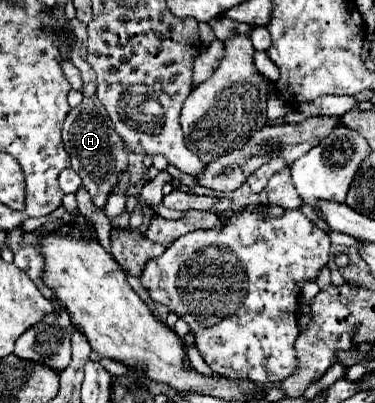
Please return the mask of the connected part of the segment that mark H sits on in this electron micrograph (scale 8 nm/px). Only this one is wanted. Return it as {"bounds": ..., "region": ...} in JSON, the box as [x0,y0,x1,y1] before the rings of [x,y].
{"bounds":[63,24,127,208],"region":[[[71,24],[69,26],[73,36],[73,52],[71,62],[81,72],[83,81],[83,102],[69,112],[63,124],[63,144],[71,156],[71,166],[79,176],[83,178],[85,190],[91,194],[91,200],[97,208],[103,208],[107,202],[107,196],[111,194],[111,188],[115,186],[115,180],[119,178],[119,172],[127,170],[127,150],[119,134],[115,134],[113,124],[107,120],[107,112],[103,112],[103,104],[99,104],[99,98],[95,96],[95,72],[87,61],[88,31],[86,24]]]}

